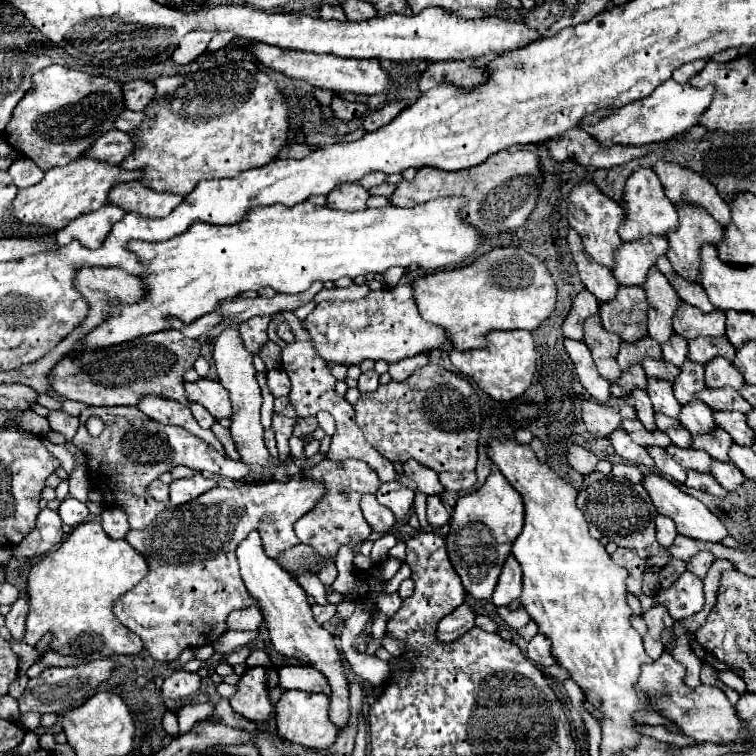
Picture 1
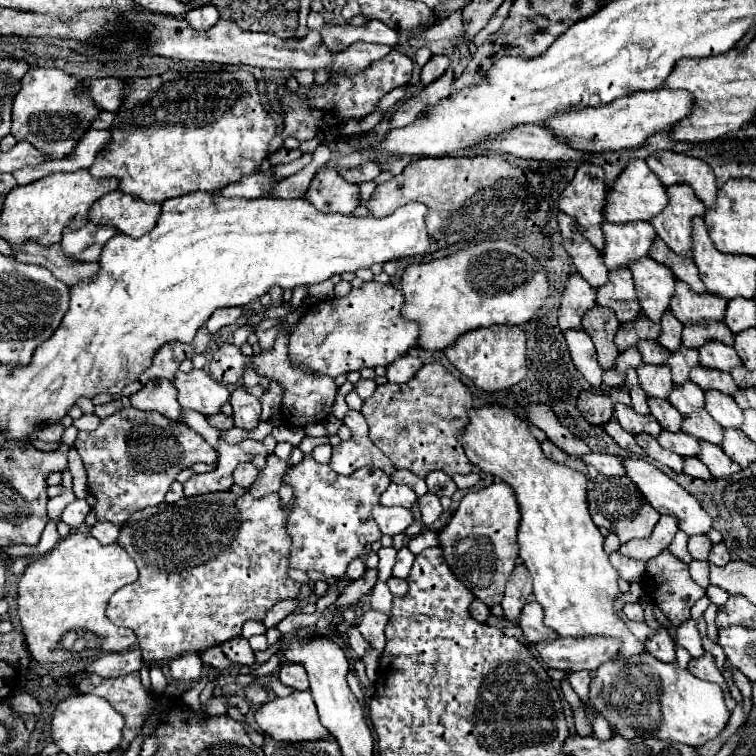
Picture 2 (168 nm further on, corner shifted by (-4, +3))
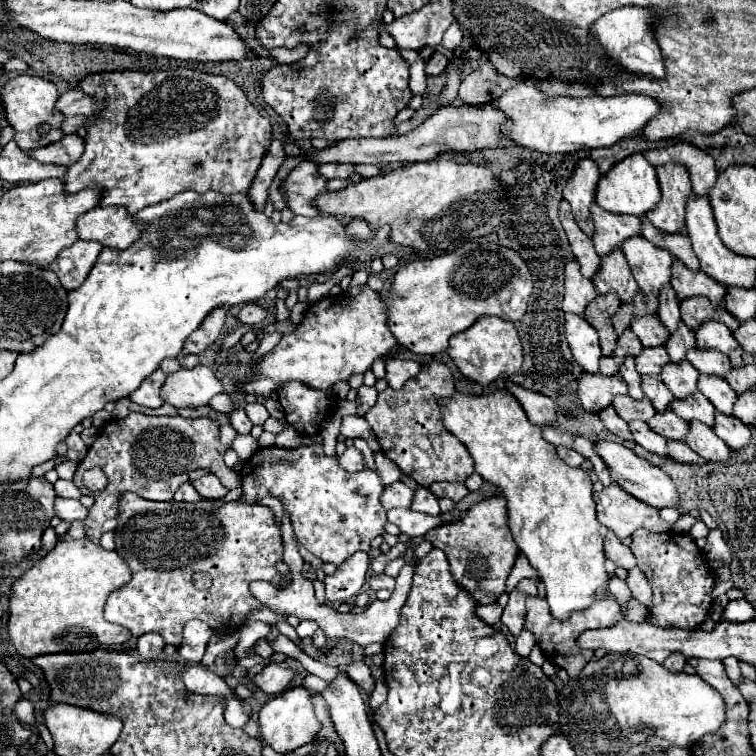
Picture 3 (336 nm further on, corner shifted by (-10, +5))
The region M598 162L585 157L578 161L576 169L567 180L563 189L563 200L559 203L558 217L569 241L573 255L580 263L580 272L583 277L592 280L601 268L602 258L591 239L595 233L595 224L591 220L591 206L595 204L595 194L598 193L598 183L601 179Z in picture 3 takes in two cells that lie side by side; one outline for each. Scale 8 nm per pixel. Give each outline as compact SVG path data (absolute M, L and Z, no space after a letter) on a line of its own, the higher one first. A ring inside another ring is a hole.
M585 157L578 161L576 169L567 180L563 189L563 200L571 206L571 212L577 225L588 237L595 233L595 224L591 220L591 206L595 204L598 183L601 179L598 162Z
M562 200L559 203L558 217L569 241L573 255L578 263L580 263L580 272L583 277L592 280L601 268L602 258L597 251L595 245L586 233L577 225L574 219L571 206L567 201Z

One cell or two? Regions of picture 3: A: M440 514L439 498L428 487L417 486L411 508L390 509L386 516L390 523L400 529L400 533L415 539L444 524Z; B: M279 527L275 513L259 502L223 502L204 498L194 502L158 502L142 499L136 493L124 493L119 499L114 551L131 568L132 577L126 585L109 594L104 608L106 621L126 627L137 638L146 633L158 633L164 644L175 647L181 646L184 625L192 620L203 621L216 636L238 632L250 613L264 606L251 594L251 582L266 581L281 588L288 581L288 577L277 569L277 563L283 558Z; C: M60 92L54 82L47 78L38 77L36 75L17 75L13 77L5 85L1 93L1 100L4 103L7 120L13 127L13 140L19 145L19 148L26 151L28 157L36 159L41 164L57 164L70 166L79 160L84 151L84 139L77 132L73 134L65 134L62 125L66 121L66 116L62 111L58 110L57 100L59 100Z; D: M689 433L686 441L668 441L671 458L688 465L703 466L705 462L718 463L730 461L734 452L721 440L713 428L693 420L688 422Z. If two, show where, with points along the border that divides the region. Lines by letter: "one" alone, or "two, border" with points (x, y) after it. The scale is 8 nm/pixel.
A: two, border (410, 508), (425, 512), (439, 516)
B: one
C: two, border (66, 134), (57, 142), (33, 147), (26, 151)
D: two, border (683, 442), (695, 451), (706, 461)

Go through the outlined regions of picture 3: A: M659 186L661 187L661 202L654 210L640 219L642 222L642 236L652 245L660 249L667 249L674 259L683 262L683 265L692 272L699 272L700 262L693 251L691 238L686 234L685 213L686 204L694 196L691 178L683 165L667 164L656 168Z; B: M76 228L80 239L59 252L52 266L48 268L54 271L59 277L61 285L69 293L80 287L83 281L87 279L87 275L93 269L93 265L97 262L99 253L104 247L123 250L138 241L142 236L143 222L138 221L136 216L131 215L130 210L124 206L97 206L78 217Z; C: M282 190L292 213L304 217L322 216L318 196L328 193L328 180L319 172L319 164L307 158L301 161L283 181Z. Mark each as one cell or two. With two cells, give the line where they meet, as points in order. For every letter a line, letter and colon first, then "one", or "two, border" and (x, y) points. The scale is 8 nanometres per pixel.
A: two, border (646, 215), (650, 222), (666, 232), (685, 234)
B: two, border (80, 238), (98, 240), (104, 246)
C: one

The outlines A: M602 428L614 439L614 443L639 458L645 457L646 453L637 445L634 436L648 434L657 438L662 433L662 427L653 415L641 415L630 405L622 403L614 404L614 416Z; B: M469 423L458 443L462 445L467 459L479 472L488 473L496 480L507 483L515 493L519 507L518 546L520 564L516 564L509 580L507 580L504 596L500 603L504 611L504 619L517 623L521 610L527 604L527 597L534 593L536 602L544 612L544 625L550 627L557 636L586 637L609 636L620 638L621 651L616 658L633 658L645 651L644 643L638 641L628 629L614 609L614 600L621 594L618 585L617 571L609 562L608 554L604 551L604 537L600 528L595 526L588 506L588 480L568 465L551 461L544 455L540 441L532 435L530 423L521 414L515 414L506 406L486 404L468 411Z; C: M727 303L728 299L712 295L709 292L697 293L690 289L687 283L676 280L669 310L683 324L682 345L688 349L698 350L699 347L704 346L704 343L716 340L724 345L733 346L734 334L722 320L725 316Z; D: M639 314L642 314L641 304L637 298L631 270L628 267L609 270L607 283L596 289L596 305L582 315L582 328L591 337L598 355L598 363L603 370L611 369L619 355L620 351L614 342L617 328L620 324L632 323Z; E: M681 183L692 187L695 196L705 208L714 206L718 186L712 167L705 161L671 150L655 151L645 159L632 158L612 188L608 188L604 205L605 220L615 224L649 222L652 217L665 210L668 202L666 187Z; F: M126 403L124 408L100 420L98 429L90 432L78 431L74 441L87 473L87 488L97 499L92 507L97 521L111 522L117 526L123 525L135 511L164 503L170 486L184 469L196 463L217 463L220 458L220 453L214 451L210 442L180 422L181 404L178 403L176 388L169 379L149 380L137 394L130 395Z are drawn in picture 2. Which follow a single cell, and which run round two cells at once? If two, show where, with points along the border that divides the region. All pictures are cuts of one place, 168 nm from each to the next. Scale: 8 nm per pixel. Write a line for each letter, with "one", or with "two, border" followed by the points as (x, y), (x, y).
A: two, border (614, 416), (626, 430), (634, 435)
B: two, border (520, 563), (530, 575), (532, 591)
C: two, border (721, 320), (704, 320), (683, 324)
D: two, border (596, 304), (608, 307), (620, 323)
E: two, border (644, 159), (648, 168), (665, 188)
F: two, border (126, 404), (143, 410), (154, 410), (168, 418), (179, 421)

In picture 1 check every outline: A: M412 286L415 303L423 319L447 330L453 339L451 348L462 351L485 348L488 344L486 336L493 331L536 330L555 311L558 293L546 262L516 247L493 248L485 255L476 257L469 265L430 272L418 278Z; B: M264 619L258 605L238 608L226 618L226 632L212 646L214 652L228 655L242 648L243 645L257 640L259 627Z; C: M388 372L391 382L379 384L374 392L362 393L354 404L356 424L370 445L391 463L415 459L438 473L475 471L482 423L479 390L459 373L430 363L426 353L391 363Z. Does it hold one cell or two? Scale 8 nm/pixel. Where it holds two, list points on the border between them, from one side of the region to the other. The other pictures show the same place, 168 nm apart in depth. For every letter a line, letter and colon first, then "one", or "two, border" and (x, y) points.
A: one
B: two, border (256, 630), (228, 629), (226, 631)
C: two, border (429, 363), (427, 362), (415, 369), (405, 379), (400, 381), (392, 380)

